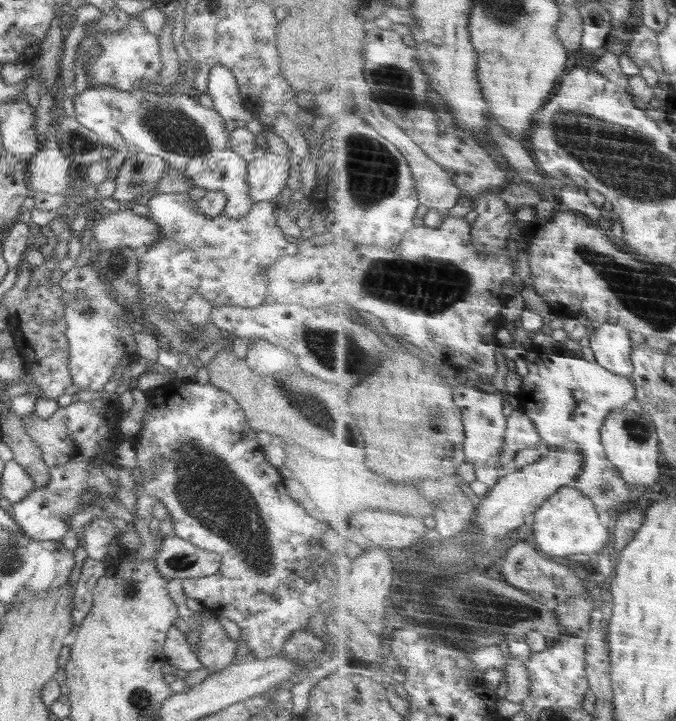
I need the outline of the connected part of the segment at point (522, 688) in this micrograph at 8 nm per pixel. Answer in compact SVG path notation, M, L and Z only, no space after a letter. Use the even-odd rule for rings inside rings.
M511 654L511 659L506 667L505 687L501 690L501 695L510 702L522 703L532 692L533 682L527 662Z

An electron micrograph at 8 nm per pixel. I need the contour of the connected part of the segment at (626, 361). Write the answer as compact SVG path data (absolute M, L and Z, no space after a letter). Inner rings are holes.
M609 322L602 328L595 328L589 339L597 363L614 374L620 374L629 379L634 375L636 372L633 360L635 346L626 328Z

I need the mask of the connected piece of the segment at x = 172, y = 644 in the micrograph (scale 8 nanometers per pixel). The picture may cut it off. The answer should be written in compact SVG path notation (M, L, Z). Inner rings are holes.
M175 624L168 629L163 653L168 663L180 670L192 673L204 672L204 666L197 659L196 652L191 649L191 645L186 641L185 633L178 630Z

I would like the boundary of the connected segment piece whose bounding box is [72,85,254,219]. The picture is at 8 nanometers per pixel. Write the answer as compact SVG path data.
M108 85L88 86L87 89L72 98L75 119L88 130L92 130L102 144L112 146L116 151L127 152L129 155L143 152L160 156L167 162L169 169L178 168L184 178L190 179L194 187L223 192L227 198L225 215L233 219L245 217L254 203L249 195L247 162L232 150L222 116L214 110L214 107L206 108L189 95L174 94L168 90L166 90L166 94L154 94L148 90L154 89L144 86L126 92Z

